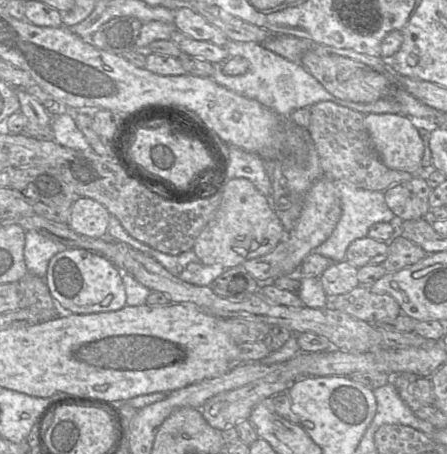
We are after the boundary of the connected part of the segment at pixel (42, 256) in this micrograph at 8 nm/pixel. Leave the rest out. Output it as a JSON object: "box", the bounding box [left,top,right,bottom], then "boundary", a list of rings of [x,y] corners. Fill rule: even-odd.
{"box":[24,231,62,278],"boundary":[[[26,231],[24,260],[29,273],[45,278],[51,258],[62,249],[62,244],[36,231]]]}

